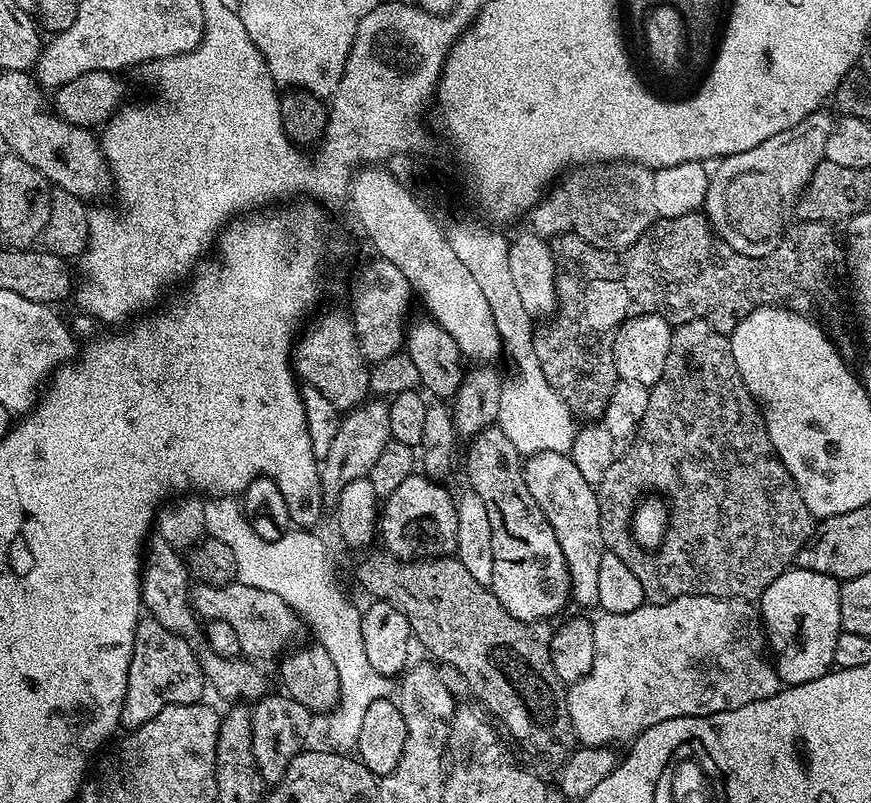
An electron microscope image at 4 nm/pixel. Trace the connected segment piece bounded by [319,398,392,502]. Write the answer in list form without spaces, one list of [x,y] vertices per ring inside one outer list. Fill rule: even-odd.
[[[369,399],[347,413],[340,421],[338,434],[334,434],[329,452],[319,461],[320,491],[324,493],[325,501],[336,501],[348,483],[367,477],[370,466],[374,466],[374,461],[381,456],[391,439],[388,404],[383,399]]]

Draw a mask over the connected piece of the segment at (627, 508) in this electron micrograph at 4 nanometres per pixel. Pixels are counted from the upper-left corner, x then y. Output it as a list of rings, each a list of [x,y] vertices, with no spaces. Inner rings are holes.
[[[695,320],[673,327],[670,338],[670,354],[666,354],[666,370],[662,370],[662,378],[651,385],[648,393],[646,414],[642,414],[640,429],[636,432],[634,442],[630,446],[627,456],[618,458],[606,474],[602,474],[600,483],[595,485],[598,498],[598,518],[602,526],[602,542],[607,551],[613,552],[642,582],[645,601],[649,604],[669,604],[679,596],[718,596],[725,600],[747,600],[758,598],[781,574],[793,567],[796,555],[802,550],[805,543],[814,531],[814,517],[810,510],[806,510],[806,502],[802,502],[802,494],[794,482],[794,478],[786,470],[784,463],[778,458],[774,446],[770,442],[770,434],[766,430],[764,416],[756,400],[746,390],[742,378],[738,374],[738,366],[734,366],[734,354],[730,350],[730,339],[725,333],[714,330],[712,324],[704,320]],[[649,494],[659,494],[668,506],[668,528],[664,532],[664,541],[655,550],[645,550],[632,537],[632,515],[636,512],[636,505]]]

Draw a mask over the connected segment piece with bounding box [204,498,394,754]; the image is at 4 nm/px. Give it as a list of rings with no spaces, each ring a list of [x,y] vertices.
[[[212,498],[204,505],[206,514],[206,533],[213,540],[226,542],[234,553],[236,563],[236,580],[246,586],[254,586],[258,590],[266,590],[270,594],[278,594],[282,602],[286,602],[304,621],[305,625],[314,635],[315,643],[321,644],[330,654],[330,662],[334,662],[334,670],[338,670],[338,686],[340,687],[340,702],[327,714],[313,715],[310,722],[310,730],[304,736],[304,742],[309,752],[342,752],[355,753],[358,746],[358,733],[362,730],[362,717],[373,702],[389,699],[394,692],[394,684],[389,677],[378,674],[374,666],[366,659],[366,649],[362,646],[362,626],[360,625],[361,609],[355,608],[348,601],[348,596],[336,585],[332,577],[332,560],[324,549],[324,544],[308,530],[289,530],[282,538],[267,540],[258,538],[254,534],[254,526],[248,524],[248,520],[242,511],[242,504],[236,498]]]

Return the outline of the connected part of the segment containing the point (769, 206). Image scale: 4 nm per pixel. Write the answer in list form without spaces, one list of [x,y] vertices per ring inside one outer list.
[[[809,111],[790,130],[758,142],[750,150],[723,157],[718,172],[708,177],[702,211],[717,236],[723,238],[726,246],[738,250],[738,254],[754,258],[770,254],[793,223],[796,203],[814,170],[825,160],[826,138],[830,138],[834,123],[834,116],[820,111]]]

